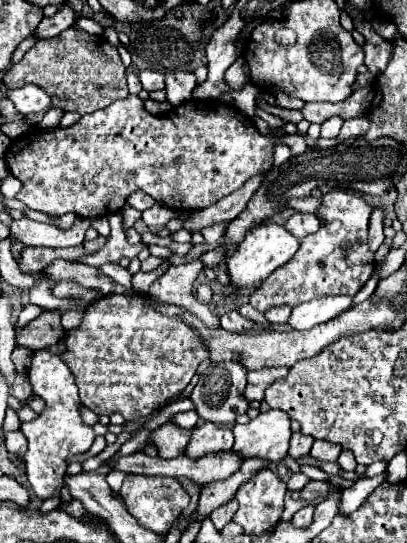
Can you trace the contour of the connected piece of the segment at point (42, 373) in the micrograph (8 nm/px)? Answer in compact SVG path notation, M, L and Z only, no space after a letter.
M37 350L31 360L29 380L33 386L33 394L41 396L47 402L47 406L37 420L21 424L21 430L29 440L29 450L23 456L23 460L27 466L27 478L29 478L33 492L41 500L47 500L47 498L59 496L65 486L63 478L69 466L67 458L87 452L93 444L95 434L93 434L93 428L83 424L79 416L81 402L79 402L75 378L69 366L57 354L51 354L47 350Z

